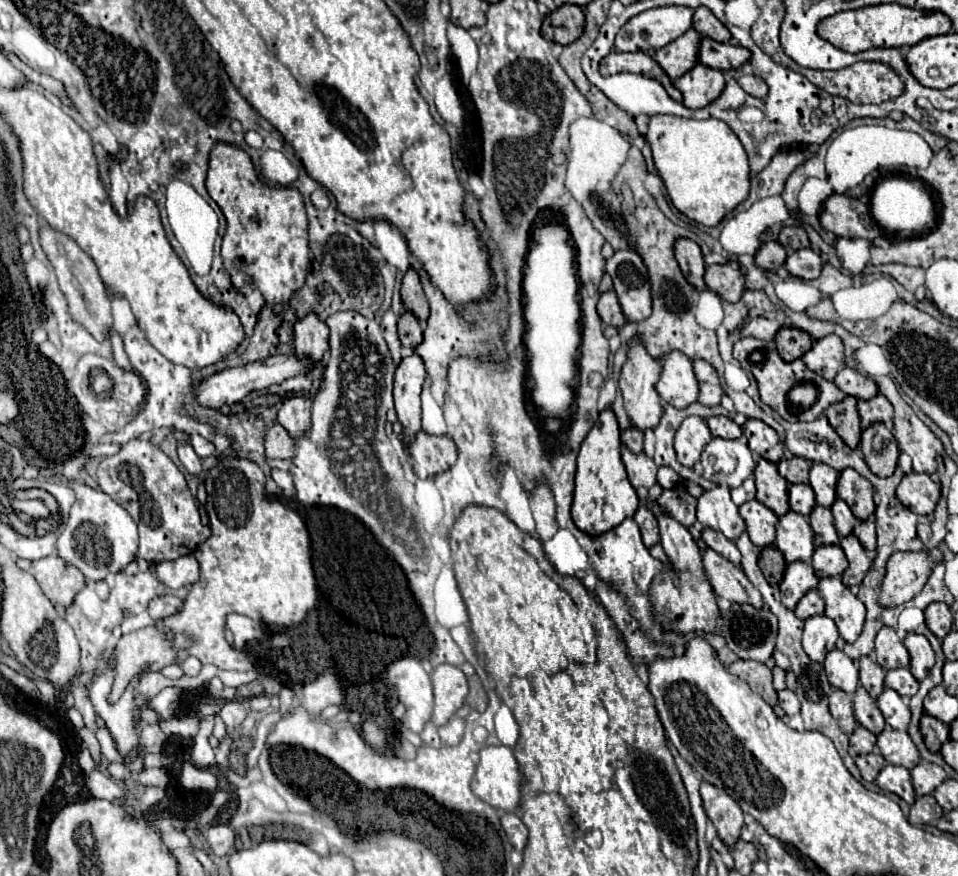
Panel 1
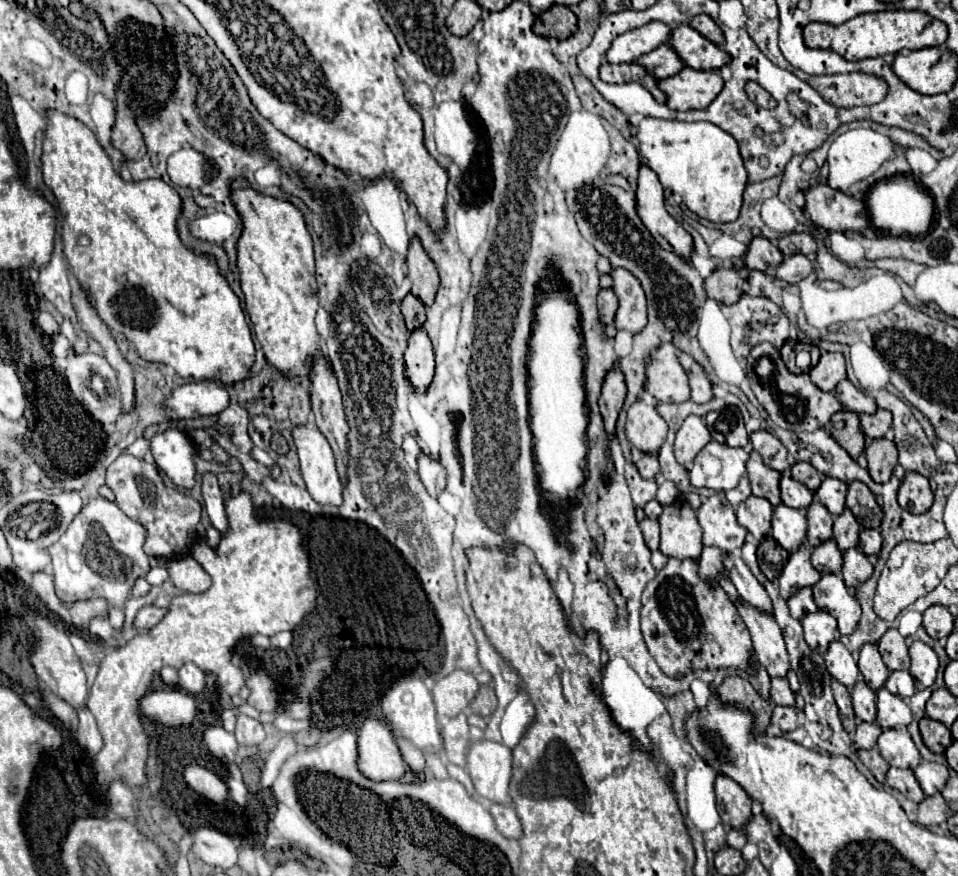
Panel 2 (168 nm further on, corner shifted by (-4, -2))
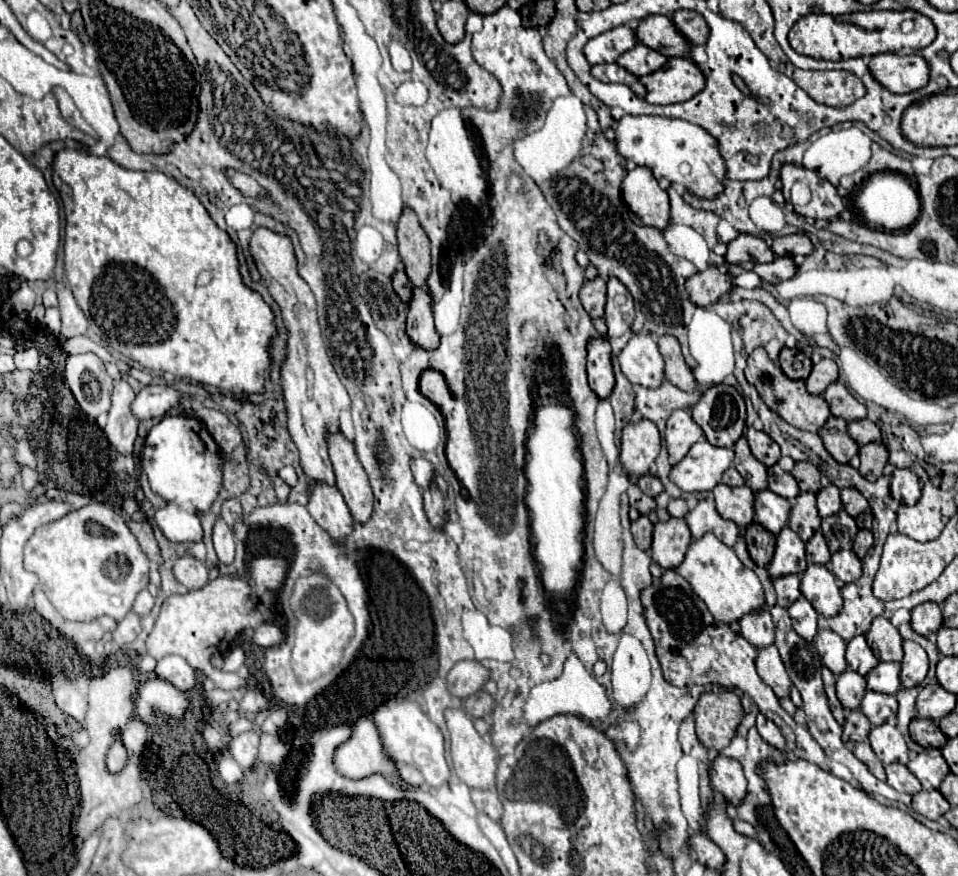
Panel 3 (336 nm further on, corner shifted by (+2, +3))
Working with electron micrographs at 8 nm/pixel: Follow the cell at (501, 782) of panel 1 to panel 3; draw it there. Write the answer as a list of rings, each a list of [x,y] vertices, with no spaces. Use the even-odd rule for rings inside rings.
[[[446,709],[446,727],[450,733],[450,757],[454,763],[456,775],[468,785],[476,789],[494,789],[496,785],[496,769],[498,769],[498,753],[496,747],[486,739],[480,737],[474,729],[474,721],[462,709]]]

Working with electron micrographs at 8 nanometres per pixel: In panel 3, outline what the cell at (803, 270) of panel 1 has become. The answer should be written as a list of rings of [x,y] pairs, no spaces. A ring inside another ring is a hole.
[[[776,257],[772,263],[764,263],[764,265],[754,265],[752,271],[768,281],[768,283],[780,283],[780,281],[786,281],[790,279],[794,273],[796,273],[796,265],[790,257]]]

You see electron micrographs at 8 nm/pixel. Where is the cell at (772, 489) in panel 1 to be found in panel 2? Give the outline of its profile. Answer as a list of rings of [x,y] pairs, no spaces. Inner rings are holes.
[[[758,452],[750,454],[750,460],[746,464],[748,468],[748,478],[750,478],[750,486],[752,486],[752,494],[766,498],[772,506],[782,504],[780,500],[780,478],[782,474],[768,468]]]

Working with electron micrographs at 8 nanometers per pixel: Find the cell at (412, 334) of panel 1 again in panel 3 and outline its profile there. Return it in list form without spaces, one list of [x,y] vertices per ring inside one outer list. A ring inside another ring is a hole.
[[[398,269],[392,275],[392,285],[394,285],[394,291],[400,295],[400,299],[408,303],[410,297],[412,297],[412,283],[410,283],[410,279],[408,279],[408,275],[406,275],[404,269]]]

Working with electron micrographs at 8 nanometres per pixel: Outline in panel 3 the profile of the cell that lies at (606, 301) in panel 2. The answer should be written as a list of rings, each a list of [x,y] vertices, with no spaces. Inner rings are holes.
[[[596,277],[592,281],[586,281],[580,289],[580,301],[586,313],[592,319],[604,317],[604,307],[606,307],[606,281]]]

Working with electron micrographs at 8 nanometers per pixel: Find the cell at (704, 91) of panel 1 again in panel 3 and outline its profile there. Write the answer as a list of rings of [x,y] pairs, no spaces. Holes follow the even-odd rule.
[[[670,57],[658,71],[640,77],[646,87],[646,101],[656,105],[682,103],[704,89],[704,75],[698,65],[686,57]]]

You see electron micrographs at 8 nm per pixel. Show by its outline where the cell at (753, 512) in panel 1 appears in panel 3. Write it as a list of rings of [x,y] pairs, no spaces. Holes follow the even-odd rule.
[[[718,483],[714,489],[714,499],[716,499],[716,509],[718,513],[734,521],[740,529],[748,527],[754,519],[754,493],[750,487],[728,487],[724,483]]]

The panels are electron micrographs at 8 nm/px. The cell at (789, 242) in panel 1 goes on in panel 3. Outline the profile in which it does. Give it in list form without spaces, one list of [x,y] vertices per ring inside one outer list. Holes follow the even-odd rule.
[[[794,233],[786,237],[776,237],[772,243],[772,251],[780,257],[796,257],[796,255],[810,255],[814,249],[812,241],[804,233]]]

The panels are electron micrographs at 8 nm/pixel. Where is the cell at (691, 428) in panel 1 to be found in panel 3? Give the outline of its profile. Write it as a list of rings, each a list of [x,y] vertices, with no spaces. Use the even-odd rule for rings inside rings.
[[[678,409],[666,421],[664,439],[666,439],[666,445],[668,445],[668,453],[674,461],[680,461],[688,453],[688,449],[696,441],[700,441],[702,437],[704,437],[702,429],[694,423],[690,411]]]

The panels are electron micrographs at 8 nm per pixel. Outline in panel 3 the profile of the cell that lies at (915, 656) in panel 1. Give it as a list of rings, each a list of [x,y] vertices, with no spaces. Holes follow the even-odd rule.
[[[904,641],[904,659],[902,659],[902,671],[900,671],[900,683],[904,689],[916,687],[918,683],[924,681],[928,673],[928,657],[926,651],[914,643],[914,641]]]

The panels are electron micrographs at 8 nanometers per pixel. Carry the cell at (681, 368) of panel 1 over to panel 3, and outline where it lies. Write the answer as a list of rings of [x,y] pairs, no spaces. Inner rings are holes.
[[[634,333],[620,351],[618,363],[630,383],[654,389],[664,381],[664,359],[658,351],[656,339],[650,335]]]

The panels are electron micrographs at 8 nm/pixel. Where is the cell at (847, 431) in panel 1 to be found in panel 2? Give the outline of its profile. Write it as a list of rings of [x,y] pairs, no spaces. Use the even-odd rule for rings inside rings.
[[[848,410],[836,412],[830,420],[830,434],[854,460],[858,460],[858,456],[864,452],[866,436],[860,428],[860,420],[856,412],[848,412]]]

